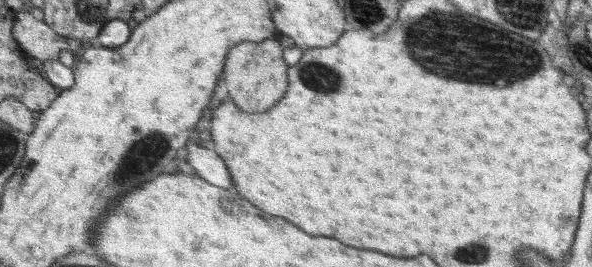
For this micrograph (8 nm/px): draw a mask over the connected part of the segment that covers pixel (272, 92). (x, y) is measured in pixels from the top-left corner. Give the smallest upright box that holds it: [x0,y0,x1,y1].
[224,38,289,113]

